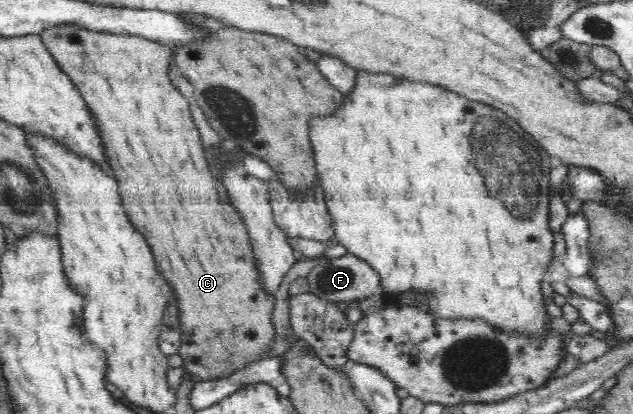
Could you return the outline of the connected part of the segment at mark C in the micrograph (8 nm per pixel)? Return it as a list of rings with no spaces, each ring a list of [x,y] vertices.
[[[55,24],[49,25],[41,32],[40,37],[53,55],[62,72],[72,80],[77,91],[80,92],[85,103],[87,103],[88,114],[91,114],[92,124],[96,128],[101,141],[103,141],[103,156],[111,167],[113,177],[118,182],[121,204],[131,224],[142,233],[145,242],[151,247],[154,265],[161,277],[165,277],[167,285],[173,288],[177,309],[179,309],[179,330],[181,348],[178,355],[183,359],[182,367],[186,370],[186,376],[190,378],[193,385],[205,380],[216,380],[233,374],[251,363],[261,361],[266,351],[274,345],[275,328],[272,322],[272,313],[275,308],[276,299],[264,290],[261,272],[255,257],[251,241],[248,238],[247,227],[241,220],[239,212],[229,202],[230,197],[224,189],[222,181],[217,180],[210,171],[209,161],[206,159],[204,145],[200,138],[200,132],[192,119],[188,100],[180,93],[172,83],[170,77],[171,64],[174,55],[172,49],[162,44],[161,41],[147,40],[146,37],[137,36],[134,33],[111,33],[99,29],[87,29],[79,24]]]

